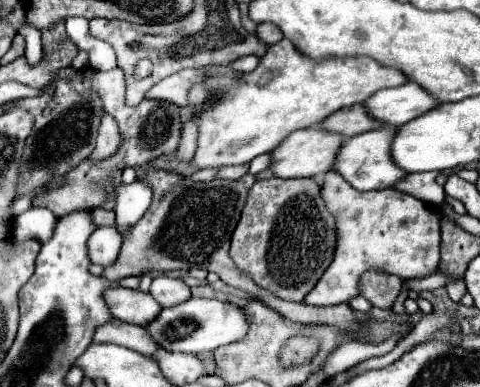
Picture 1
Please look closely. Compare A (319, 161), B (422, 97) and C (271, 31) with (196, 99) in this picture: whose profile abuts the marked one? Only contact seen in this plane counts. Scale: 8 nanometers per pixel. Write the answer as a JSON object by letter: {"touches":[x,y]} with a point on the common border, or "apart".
{"A":{"touches":[292,132]},"B":{"touches":[385,88]},"C":{"touches":[275,42]}}

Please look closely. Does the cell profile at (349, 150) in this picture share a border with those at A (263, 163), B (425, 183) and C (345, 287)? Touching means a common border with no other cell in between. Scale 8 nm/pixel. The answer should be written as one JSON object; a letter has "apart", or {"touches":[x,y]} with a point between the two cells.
{"A":"apart","B":{"touches":[400,180]},"C":{"touches":[356,188]}}

